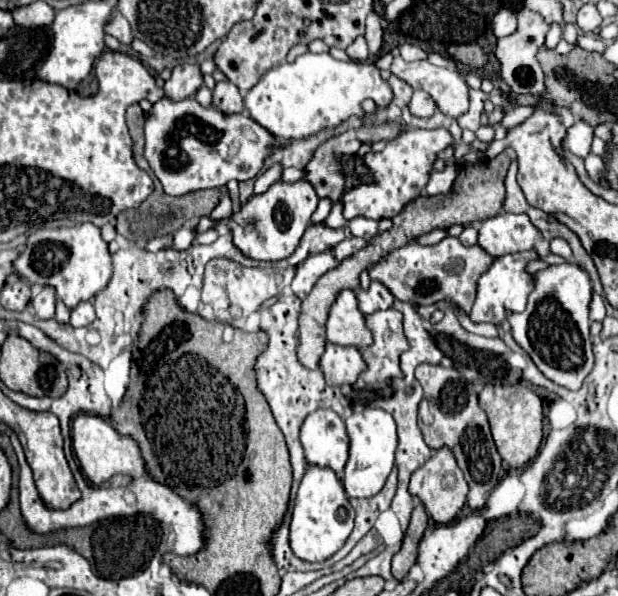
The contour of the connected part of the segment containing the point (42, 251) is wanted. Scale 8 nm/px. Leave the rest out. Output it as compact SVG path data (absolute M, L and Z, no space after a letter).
M84 222L78 226L64 228L40 228L28 236L22 256L14 262L16 272L30 284L54 286L56 296L72 310L78 302L94 298L104 290L112 278L112 256L108 252L108 242L102 240L100 228Z

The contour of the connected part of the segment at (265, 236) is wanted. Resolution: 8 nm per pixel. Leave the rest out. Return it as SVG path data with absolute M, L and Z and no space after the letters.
M278 180L266 192L252 196L246 204L240 206L236 214L232 214L230 230L234 236L234 246L252 260L288 258L296 250L306 226L310 226L310 216L316 210L316 206L318 196L310 182L300 180L290 184Z

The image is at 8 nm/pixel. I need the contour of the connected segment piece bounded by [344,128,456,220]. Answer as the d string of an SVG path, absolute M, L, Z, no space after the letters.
M444 128L436 130L410 130L406 136L398 136L396 140L388 142L386 148L378 154L368 152L364 156L364 164L370 168L376 184L360 184L354 180L354 158L344 158L346 164L346 192L344 192L344 216L346 220L352 220L356 216L366 216L372 220L392 218L396 216L414 196L418 196L428 178L434 164L434 156L438 156L438 150L444 150L448 146L456 146L452 134Z

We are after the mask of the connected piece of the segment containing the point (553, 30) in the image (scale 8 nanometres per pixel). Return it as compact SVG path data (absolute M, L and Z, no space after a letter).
M550 24L550 30L546 34L546 48L556 48L556 44L562 40L562 26Z

